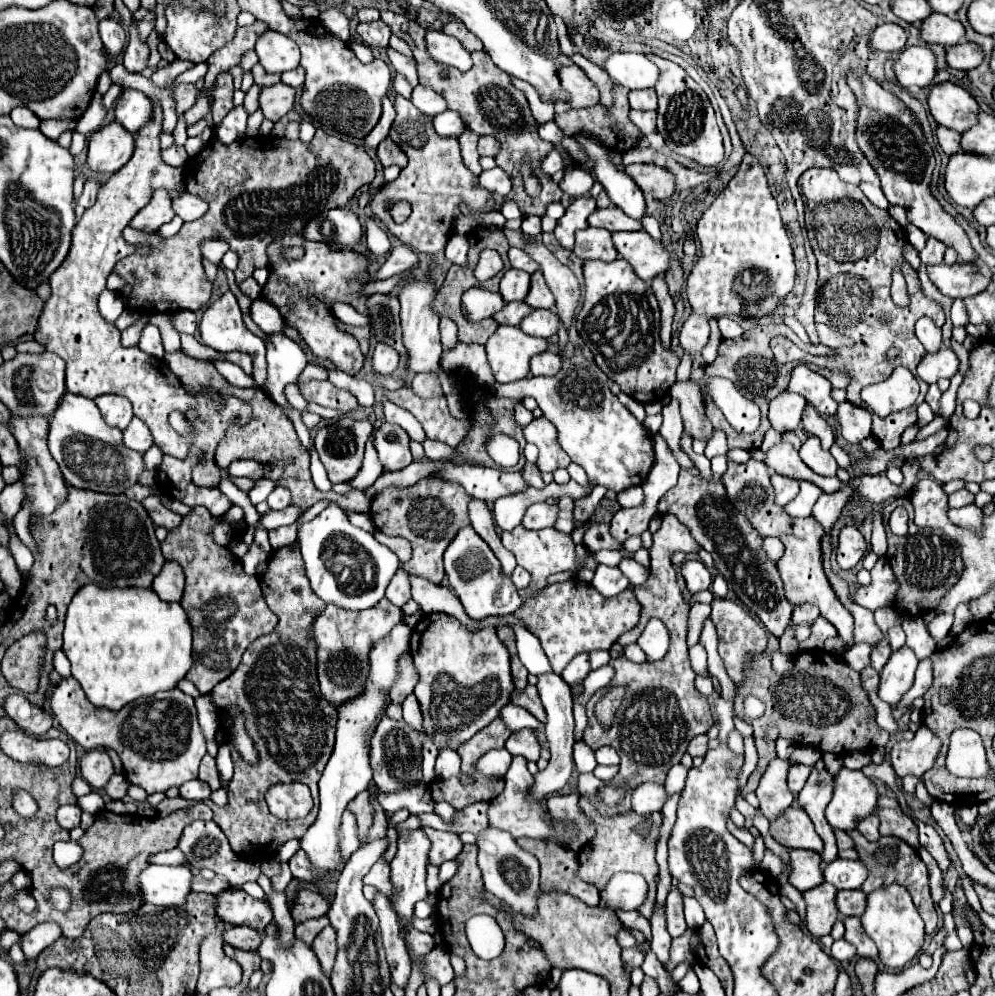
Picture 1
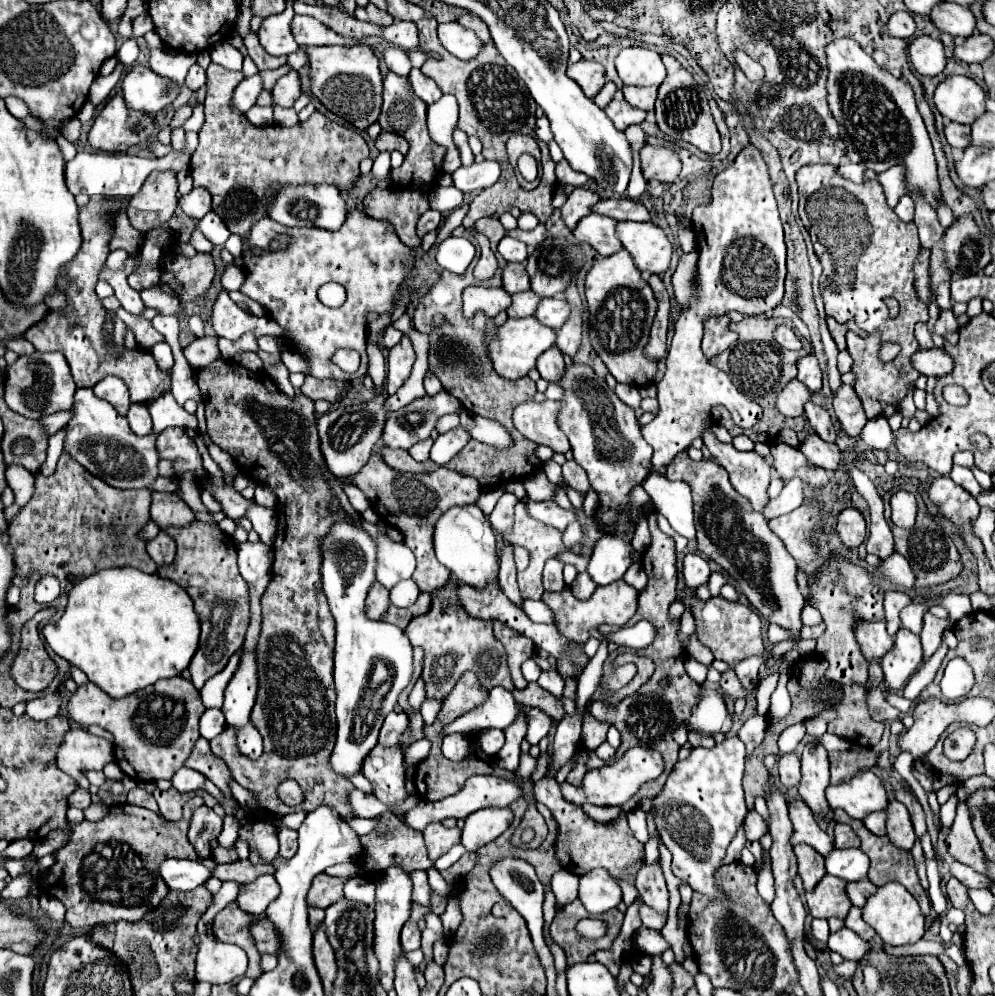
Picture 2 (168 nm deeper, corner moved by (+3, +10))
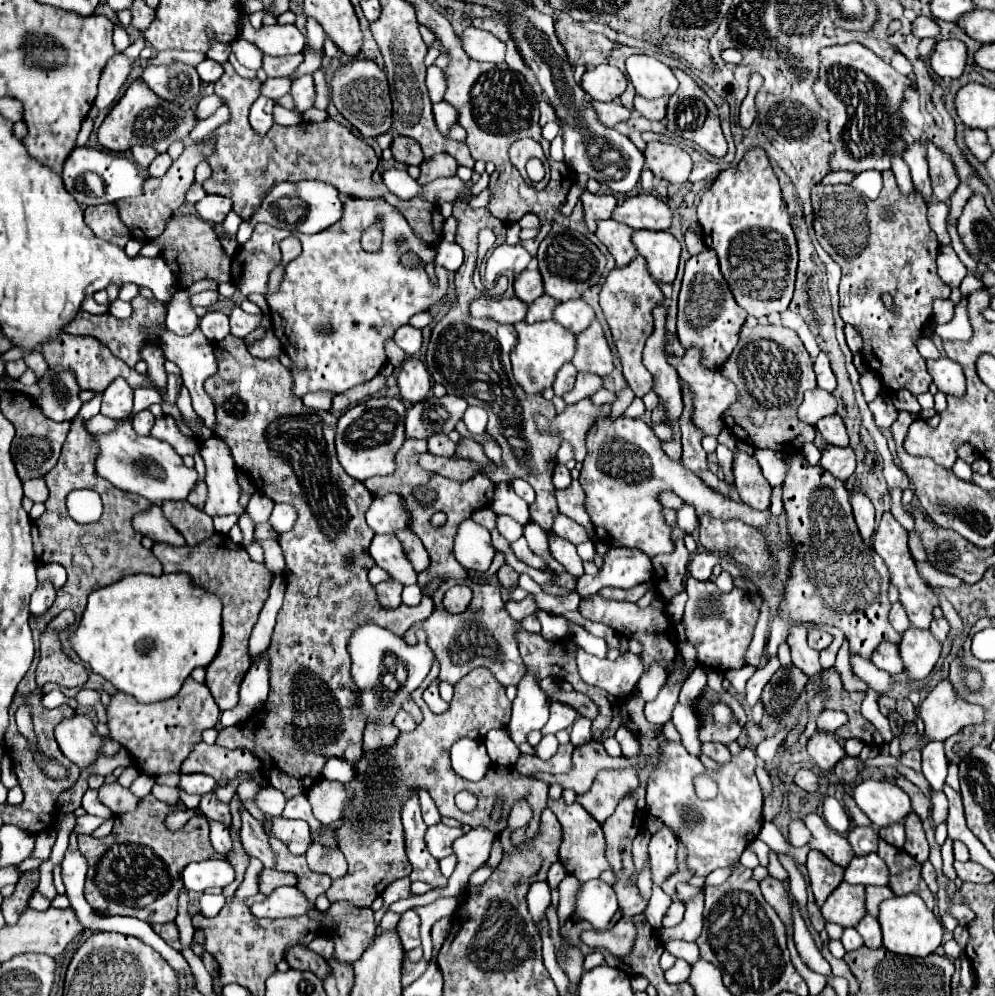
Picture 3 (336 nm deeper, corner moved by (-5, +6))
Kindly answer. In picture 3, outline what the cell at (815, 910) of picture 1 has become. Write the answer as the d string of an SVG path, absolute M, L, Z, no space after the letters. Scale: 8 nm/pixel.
M840 882L840 886L824 902L822 916L826 918L826 922L834 922L844 928L856 926L866 916L864 900L866 900L864 886Z

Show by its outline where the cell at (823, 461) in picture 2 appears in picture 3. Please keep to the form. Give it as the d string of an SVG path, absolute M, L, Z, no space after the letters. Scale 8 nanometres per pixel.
M826 446L824 452L822 452L822 460L820 460L820 466L824 470L828 470L832 476L836 476L838 480L846 482L852 474L854 474L854 468L856 468L856 456L854 456L854 450L850 446L846 448L840 448L840 446Z

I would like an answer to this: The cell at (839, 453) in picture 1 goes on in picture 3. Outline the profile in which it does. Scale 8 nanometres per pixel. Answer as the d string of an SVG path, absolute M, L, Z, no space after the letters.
M884 512L880 524L878 524L876 532L874 532L872 548L882 556L884 564L886 564L886 568L890 572L890 580L894 580L894 586L898 588L900 604L908 612L908 618L910 618L912 626L916 626L916 628L928 628L930 626L930 612L932 612L934 606L938 606L938 596L920 578L920 574L916 570L916 562L914 562L914 558L912 558L912 554L908 550L908 530L902 528L900 522L890 512Z

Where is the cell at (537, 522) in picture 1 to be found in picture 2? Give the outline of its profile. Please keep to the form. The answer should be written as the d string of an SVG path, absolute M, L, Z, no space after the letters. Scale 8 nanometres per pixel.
M524 500L526 504L526 510L528 514L534 518L534 520L540 520L544 524L550 524L558 530L564 530L572 520L574 520L574 514L568 512L568 510L562 510L556 502L552 500L542 500L542 502L536 502L536 500Z

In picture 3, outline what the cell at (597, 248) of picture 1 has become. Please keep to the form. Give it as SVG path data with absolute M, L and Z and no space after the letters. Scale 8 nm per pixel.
M612 218L610 220L598 220L596 236L608 248L608 252L614 256L616 266L626 266L638 256L638 250L630 240L632 232L634 230L630 226L616 222Z

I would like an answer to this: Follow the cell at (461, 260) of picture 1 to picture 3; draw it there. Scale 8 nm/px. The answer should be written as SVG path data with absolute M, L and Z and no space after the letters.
M442 240L440 244L436 244L436 264L444 266L450 272L456 272L462 266L462 248L456 242L446 242Z

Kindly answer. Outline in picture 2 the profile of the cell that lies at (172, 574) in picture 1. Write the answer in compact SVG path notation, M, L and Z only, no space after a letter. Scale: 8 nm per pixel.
M160 532L156 538L148 540L146 542L146 550L148 550L150 558L156 562L158 568L162 568L166 564L172 564L174 556L176 556L174 540L168 534L164 534L164 532Z

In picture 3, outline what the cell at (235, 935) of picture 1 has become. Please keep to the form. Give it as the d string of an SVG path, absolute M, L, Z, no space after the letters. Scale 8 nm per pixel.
M292 946L292 950L288 950L286 962L290 964L290 968L314 972L320 980L324 980L324 978L330 974L328 962L326 962L322 956L310 952L310 950L304 948L304 946Z

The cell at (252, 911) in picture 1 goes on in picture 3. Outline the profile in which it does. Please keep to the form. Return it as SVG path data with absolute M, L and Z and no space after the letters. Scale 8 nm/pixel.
M296 886L276 888L264 902L252 904L252 914L260 918L292 918L304 916L316 906Z

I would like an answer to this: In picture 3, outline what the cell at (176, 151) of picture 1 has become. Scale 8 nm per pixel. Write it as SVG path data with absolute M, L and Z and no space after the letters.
M134 146L130 152L132 152L134 162L140 166L140 170L148 170L150 162L158 156L150 146Z

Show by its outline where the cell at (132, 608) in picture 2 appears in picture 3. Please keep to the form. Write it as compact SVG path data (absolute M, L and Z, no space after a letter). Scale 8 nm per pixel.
M174 572L174 574L160 574L160 576L152 576L152 574L132 574L132 576L124 576L120 582L104 586L96 592L92 592L92 596L88 598L88 606L84 610L84 616L80 620L78 630L72 634L72 648L76 650L76 654L80 656L82 662L90 664L90 668L104 676L106 680L110 680L120 692L132 694L136 696L140 702L156 702L156 700L168 700L172 696L176 696L184 684L184 680L190 676L190 672L198 666L208 666L218 650L220 650L220 642L222 642L222 602L216 594L200 588L194 584L192 576L186 572Z

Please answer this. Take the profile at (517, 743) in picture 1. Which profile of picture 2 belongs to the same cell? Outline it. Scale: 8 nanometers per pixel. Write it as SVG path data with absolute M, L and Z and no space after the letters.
M526 708L526 724L528 724L526 740L530 744L538 744L548 734L552 720L548 720L548 716L544 716L544 712L536 708Z

